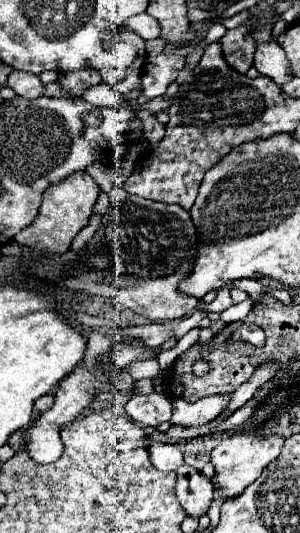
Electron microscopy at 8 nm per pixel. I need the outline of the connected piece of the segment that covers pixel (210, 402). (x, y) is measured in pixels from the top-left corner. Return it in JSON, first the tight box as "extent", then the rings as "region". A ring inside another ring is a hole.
{"extent":[171,394,233,426],"region":[[[233,394],[223,396],[209,396],[197,402],[189,400],[173,400],[173,416],[171,424],[183,424],[183,426],[199,426],[215,420],[231,402]]]}

